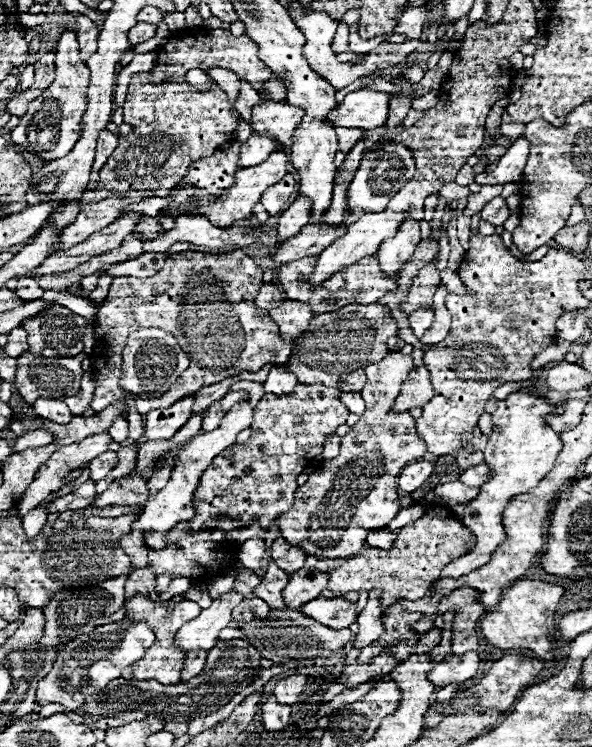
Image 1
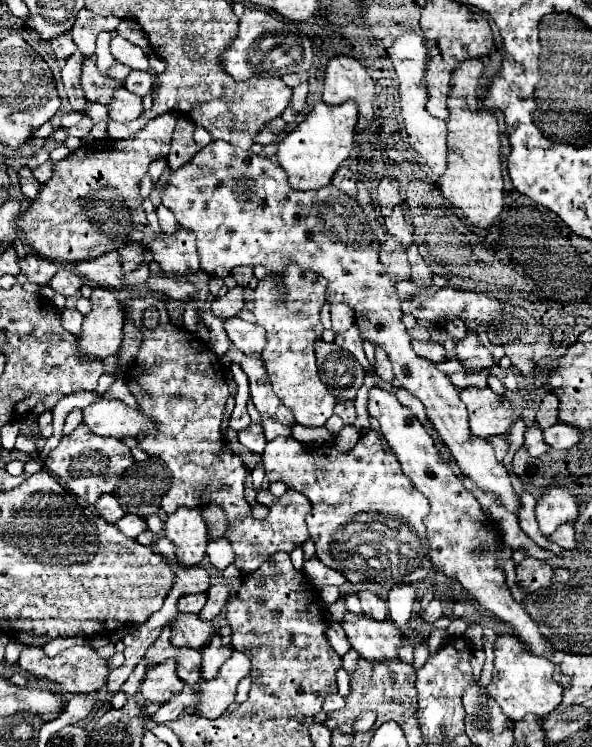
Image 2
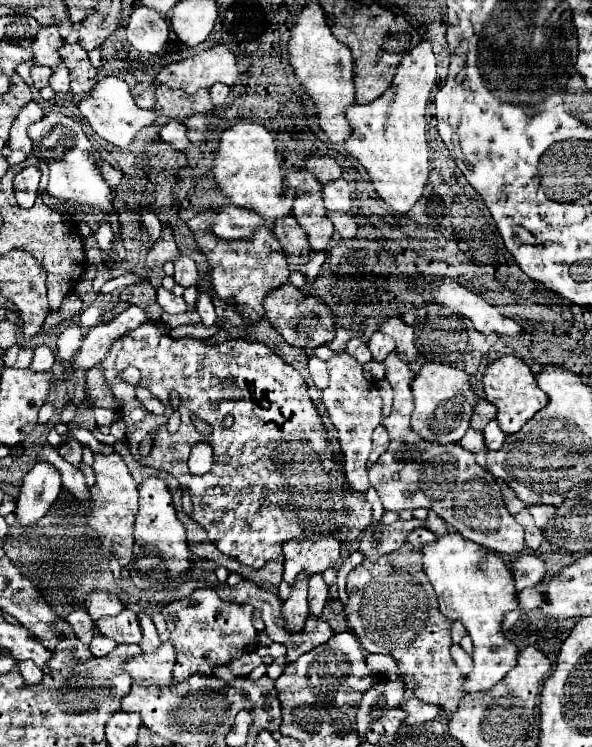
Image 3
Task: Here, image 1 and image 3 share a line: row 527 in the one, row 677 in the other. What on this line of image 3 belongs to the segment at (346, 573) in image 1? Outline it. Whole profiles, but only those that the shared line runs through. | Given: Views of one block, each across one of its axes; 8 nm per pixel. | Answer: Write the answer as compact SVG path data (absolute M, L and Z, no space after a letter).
M384 554L378 560L362 560L350 574L348 574L348 606L344 608L346 622L350 630L358 636L360 646L366 652L380 652L392 654L398 662L398 674L404 678L406 688L410 688L416 698L446 708L448 712L456 712L462 694L464 674L456 668L450 656L450 626L452 622L440 612L438 598L422 570L422 554Z

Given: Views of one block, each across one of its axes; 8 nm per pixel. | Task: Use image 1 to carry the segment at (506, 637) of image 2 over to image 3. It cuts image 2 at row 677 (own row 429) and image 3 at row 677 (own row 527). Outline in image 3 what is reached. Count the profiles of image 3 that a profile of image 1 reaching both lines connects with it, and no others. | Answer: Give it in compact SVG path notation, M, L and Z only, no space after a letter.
M446 534L438 542L426 544L422 552L424 572L438 594L440 610L452 622L462 622L474 642L474 670L466 676L464 692L474 694L488 690L514 668L518 656L518 646L508 640L502 630L504 614L518 606L514 576L498 554L462 538L460 534Z

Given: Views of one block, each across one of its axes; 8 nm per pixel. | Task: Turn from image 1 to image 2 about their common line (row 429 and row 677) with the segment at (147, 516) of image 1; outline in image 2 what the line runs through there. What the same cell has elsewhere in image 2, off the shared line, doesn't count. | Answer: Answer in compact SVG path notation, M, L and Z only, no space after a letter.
M236 650L222 664L218 676L212 682L202 680L198 684L200 702L196 704L194 712L204 718L210 718L210 720L222 716L228 710L228 706L234 702L236 686L242 678L246 678L250 674L250 668L252 668L252 656Z

